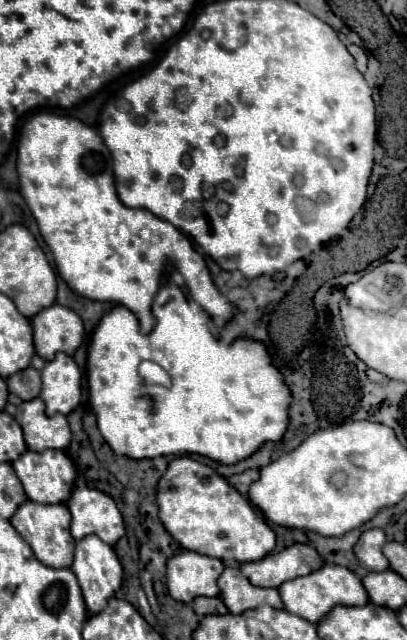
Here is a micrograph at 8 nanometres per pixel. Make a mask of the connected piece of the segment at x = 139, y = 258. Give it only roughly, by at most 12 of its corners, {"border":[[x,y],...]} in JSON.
{"border":[[33,115],[21,195],[77,295],[141,331],[173,265],[213,327],[233,319],[201,253],[119,201],[96,128]]}

